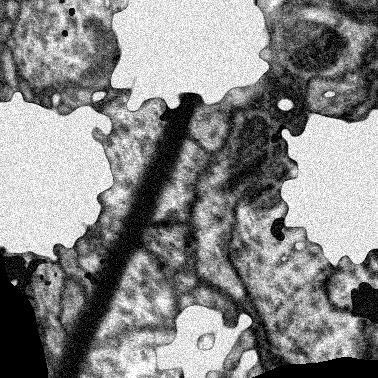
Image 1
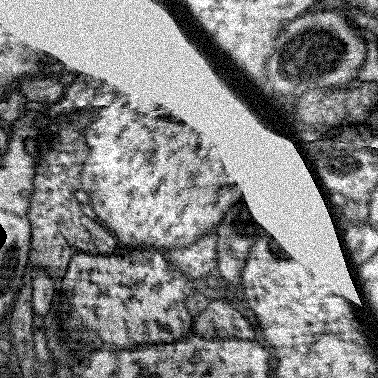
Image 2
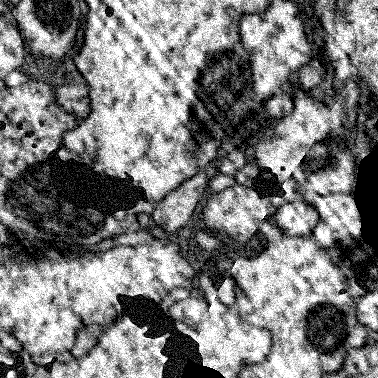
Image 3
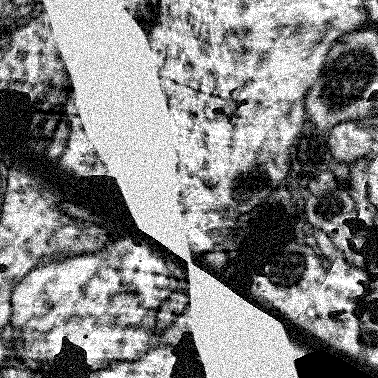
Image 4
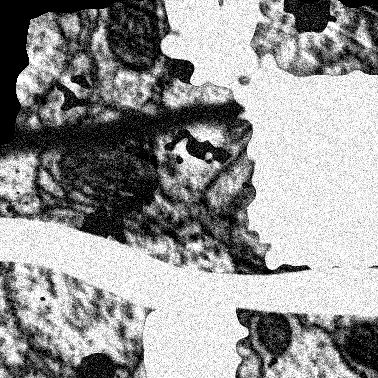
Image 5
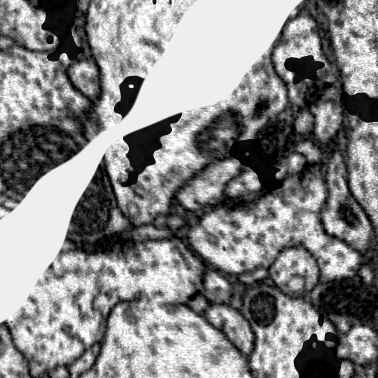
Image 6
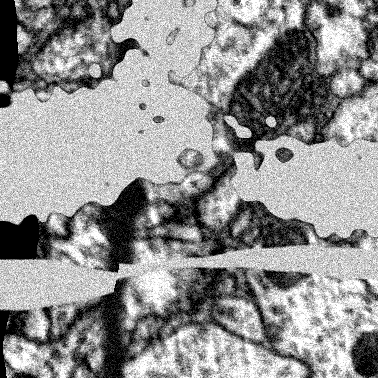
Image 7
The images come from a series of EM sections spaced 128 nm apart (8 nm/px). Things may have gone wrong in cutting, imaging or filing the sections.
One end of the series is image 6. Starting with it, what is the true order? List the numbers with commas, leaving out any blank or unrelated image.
6, 5, 3, 7, 4, 2, 1

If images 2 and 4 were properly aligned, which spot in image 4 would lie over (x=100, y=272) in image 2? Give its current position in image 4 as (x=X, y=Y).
(x=69, y=289)

